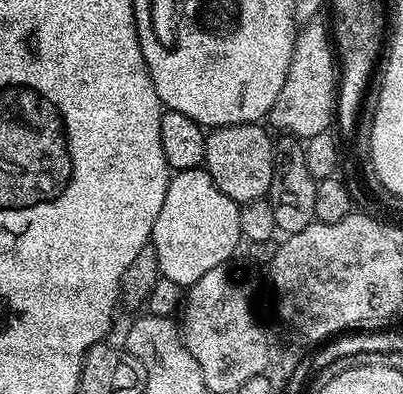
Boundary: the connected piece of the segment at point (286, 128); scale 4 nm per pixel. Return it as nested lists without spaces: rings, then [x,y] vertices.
[[[321,20],[304,23],[297,35],[287,80],[283,80],[283,88],[275,104],[269,109],[268,125],[274,131],[282,130],[280,132],[282,135],[298,140],[307,140],[311,136],[326,133],[330,129],[329,125],[332,127],[335,122],[338,75],[339,70],[335,65],[335,46],[326,23],[325,26]]]

